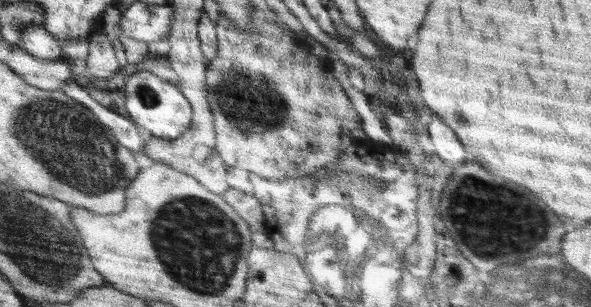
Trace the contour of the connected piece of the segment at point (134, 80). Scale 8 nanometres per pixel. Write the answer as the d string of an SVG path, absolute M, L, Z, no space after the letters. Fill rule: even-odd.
M141 71L129 77L125 91L125 107L137 126L151 132L161 140L175 140L186 133L191 125L192 107L183 92L174 83L161 80L149 71Z

